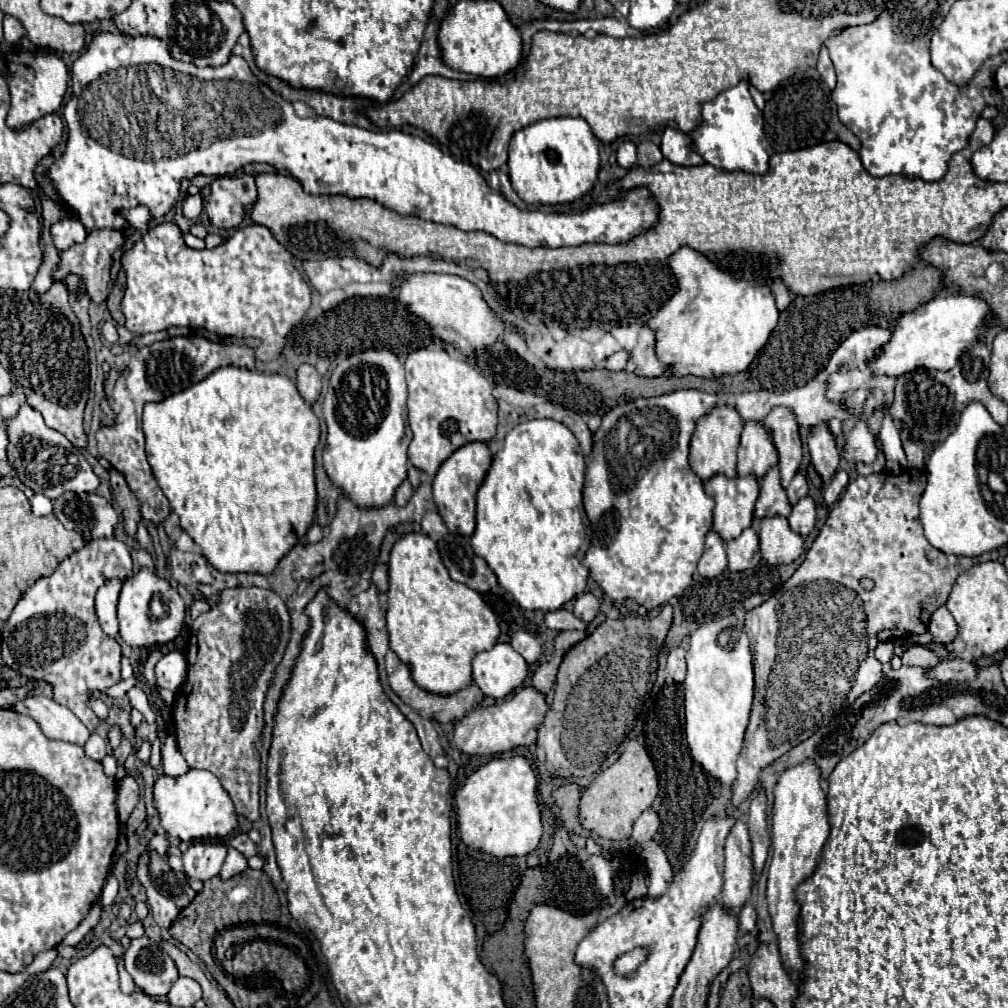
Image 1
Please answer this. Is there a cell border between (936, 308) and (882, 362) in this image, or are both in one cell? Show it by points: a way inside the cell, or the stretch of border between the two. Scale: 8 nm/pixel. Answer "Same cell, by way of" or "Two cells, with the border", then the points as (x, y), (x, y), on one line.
Same cell, by way of (922, 345), (894, 362)

